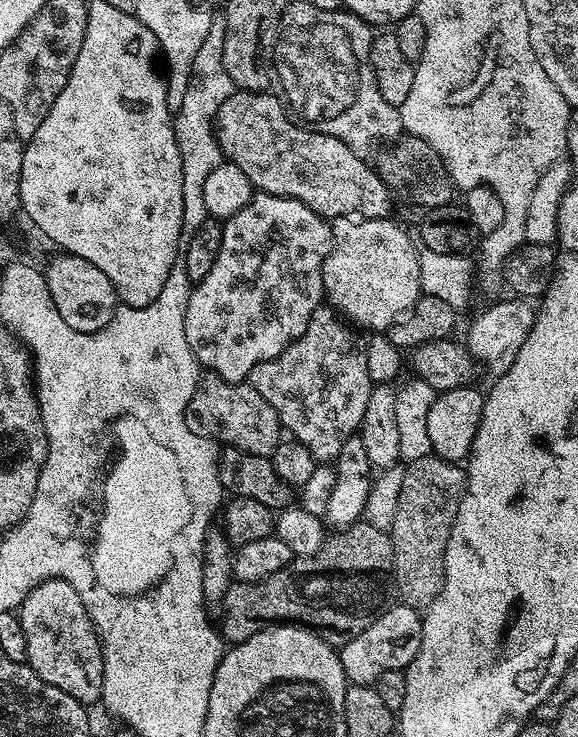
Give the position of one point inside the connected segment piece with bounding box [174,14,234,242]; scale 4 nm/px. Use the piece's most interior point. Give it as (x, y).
(209, 86)

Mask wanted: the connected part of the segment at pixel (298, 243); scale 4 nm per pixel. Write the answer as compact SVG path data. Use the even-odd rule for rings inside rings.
M260 192L238 214L223 221L223 226L218 258L214 258L210 274L195 281L188 299L186 342L190 342L190 350L194 350L201 369L238 384L247 381L258 362L278 358L290 342L306 334L314 310L325 299L323 262L332 249L332 225L302 202Z

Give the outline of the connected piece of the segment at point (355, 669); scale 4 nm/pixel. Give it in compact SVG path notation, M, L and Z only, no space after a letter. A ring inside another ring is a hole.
M403 602L393 603L366 630L349 635L339 649L345 681L349 685L375 685L386 670L404 670L414 662L422 642L424 622L421 613Z

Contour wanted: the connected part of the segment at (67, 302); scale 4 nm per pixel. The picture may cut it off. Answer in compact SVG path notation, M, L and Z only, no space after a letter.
M56 254L43 269L44 281L50 290L50 298L54 306L58 306L58 314L62 314L66 326L79 332L97 332L106 327L118 307L118 297L110 278L94 266L94 262L86 262L86 258Z

